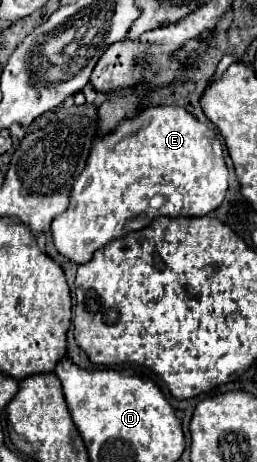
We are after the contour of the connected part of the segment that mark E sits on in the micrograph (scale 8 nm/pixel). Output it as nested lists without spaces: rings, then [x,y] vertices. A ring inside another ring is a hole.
[[[152,106],[120,122],[114,132],[94,142],[88,162],[72,186],[68,208],[52,220],[54,246],[62,256],[84,264],[98,248],[128,232],[146,228],[158,216],[206,216],[220,206],[226,190],[228,168],[214,130],[180,106]]]

